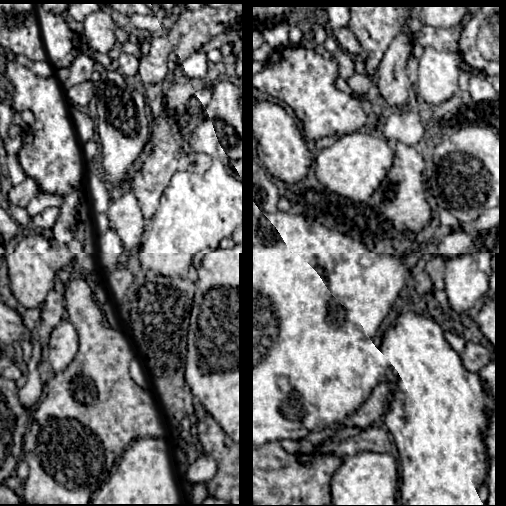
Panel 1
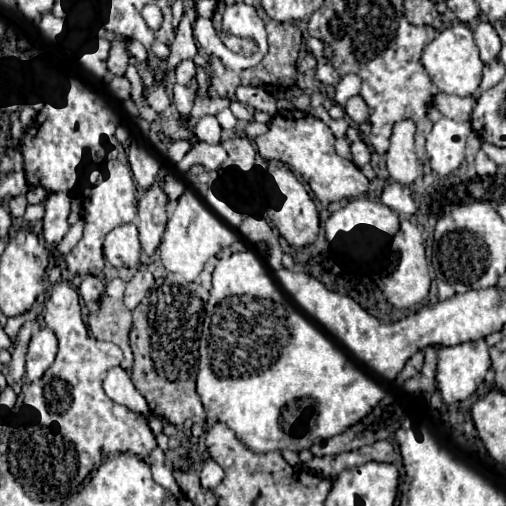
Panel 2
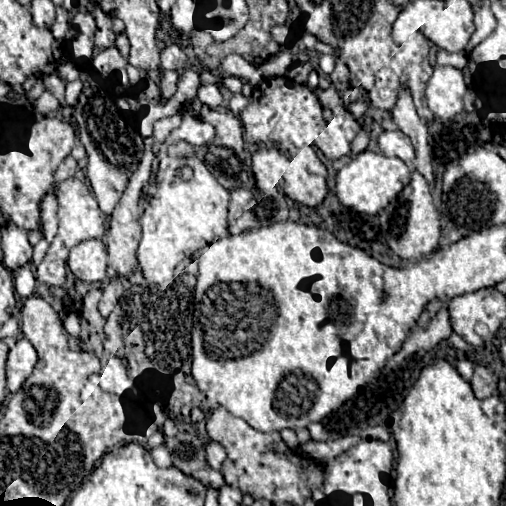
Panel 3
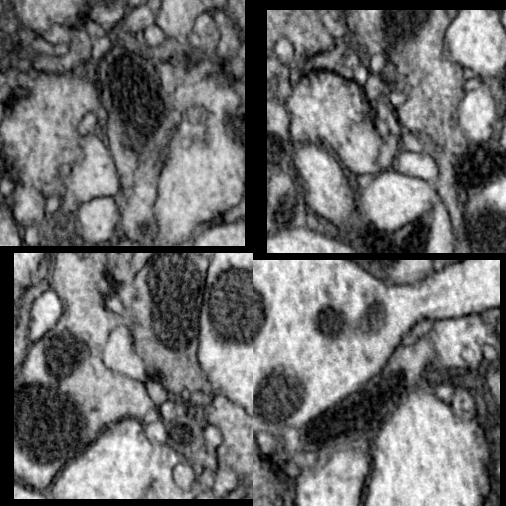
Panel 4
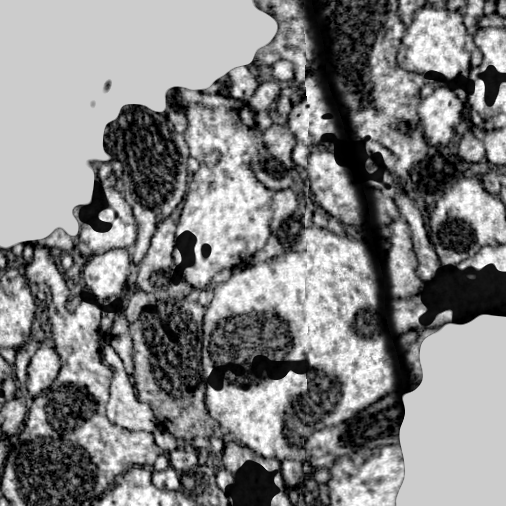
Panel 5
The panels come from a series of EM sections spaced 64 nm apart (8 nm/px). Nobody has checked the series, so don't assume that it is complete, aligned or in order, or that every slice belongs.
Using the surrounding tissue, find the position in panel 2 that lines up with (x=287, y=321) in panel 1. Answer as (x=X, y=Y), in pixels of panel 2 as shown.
(x=299, y=332)

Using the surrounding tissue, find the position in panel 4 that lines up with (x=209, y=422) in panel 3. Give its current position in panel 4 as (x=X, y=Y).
(x=208, y=407)

